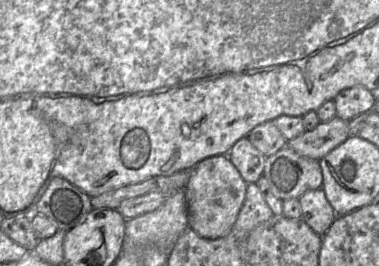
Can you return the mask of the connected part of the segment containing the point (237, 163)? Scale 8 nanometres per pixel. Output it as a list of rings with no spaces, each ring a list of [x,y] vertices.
[[[247,137],[239,139],[228,153],[222,155],[230,159],[247,184],[256,183],[263,175],[266,157]]]

